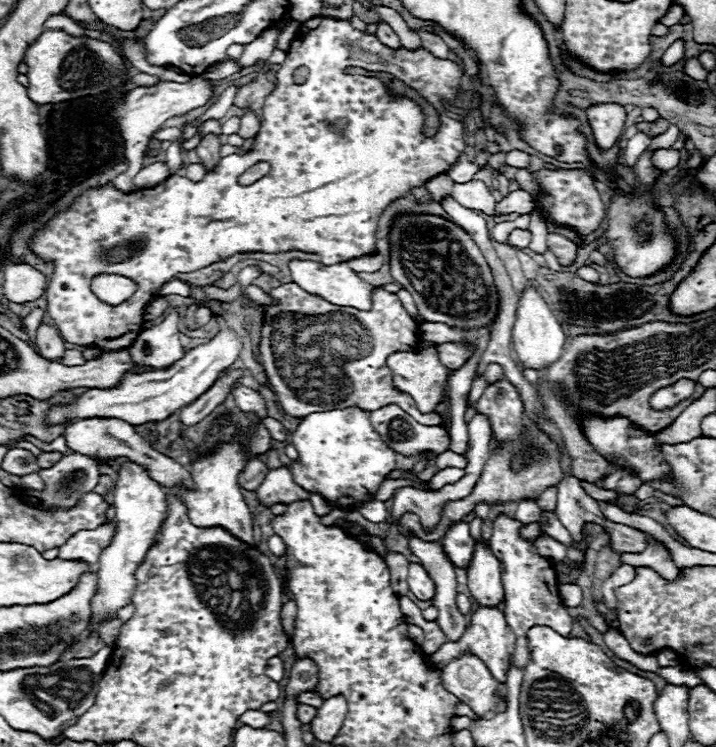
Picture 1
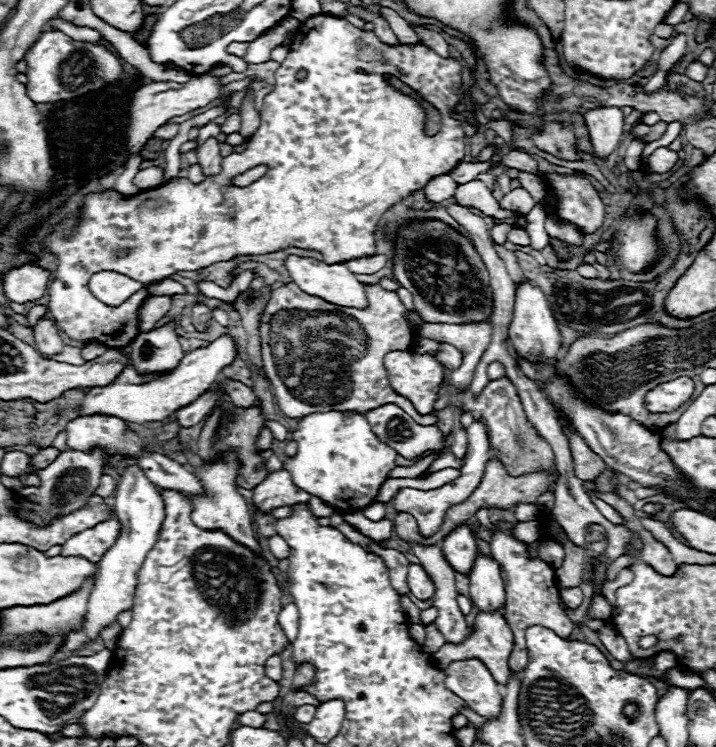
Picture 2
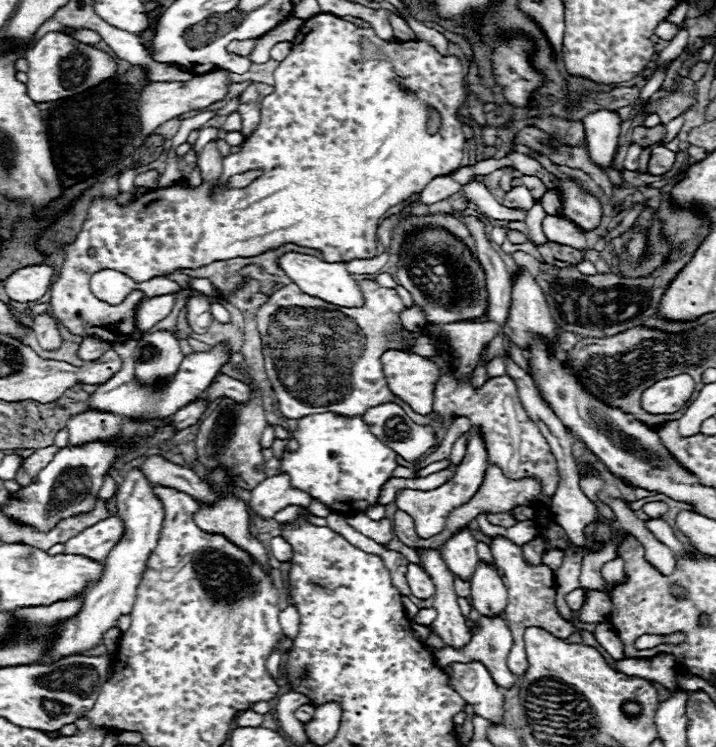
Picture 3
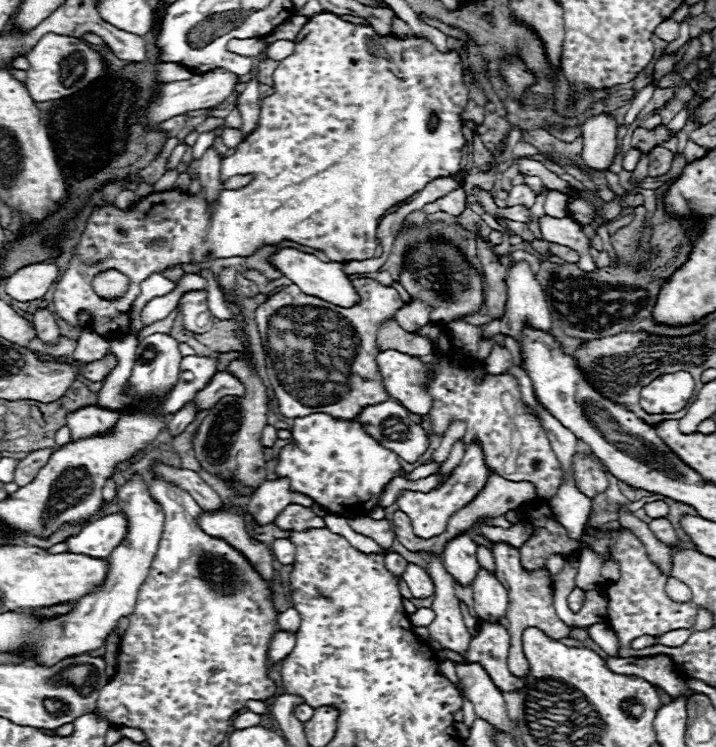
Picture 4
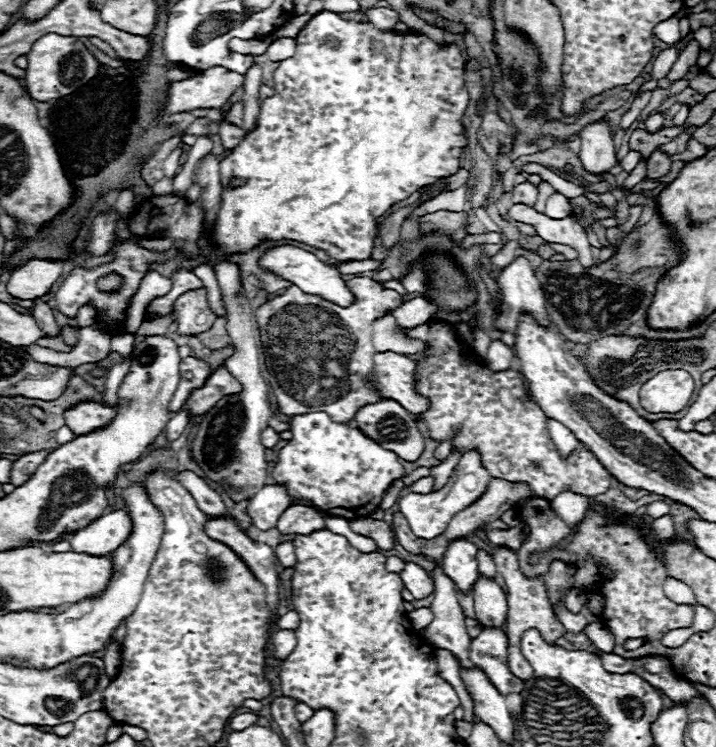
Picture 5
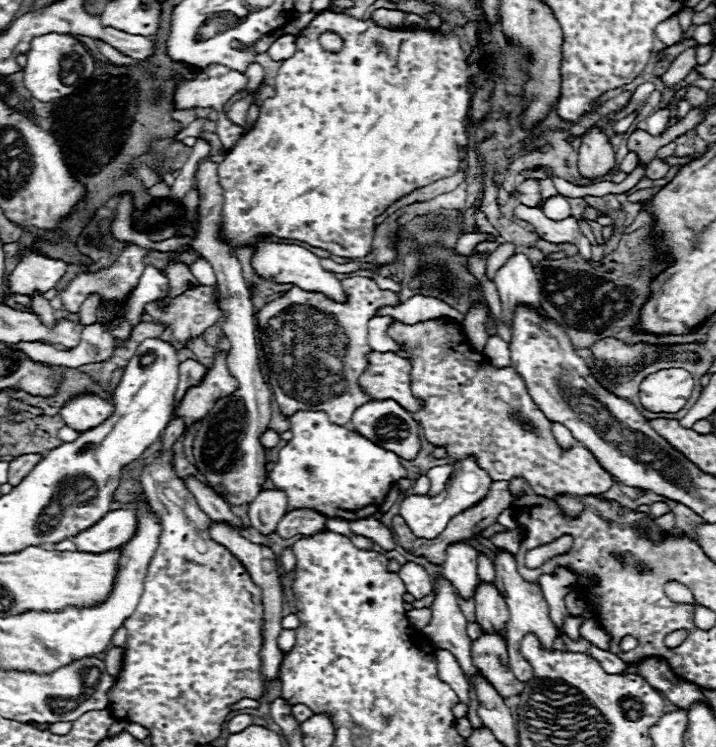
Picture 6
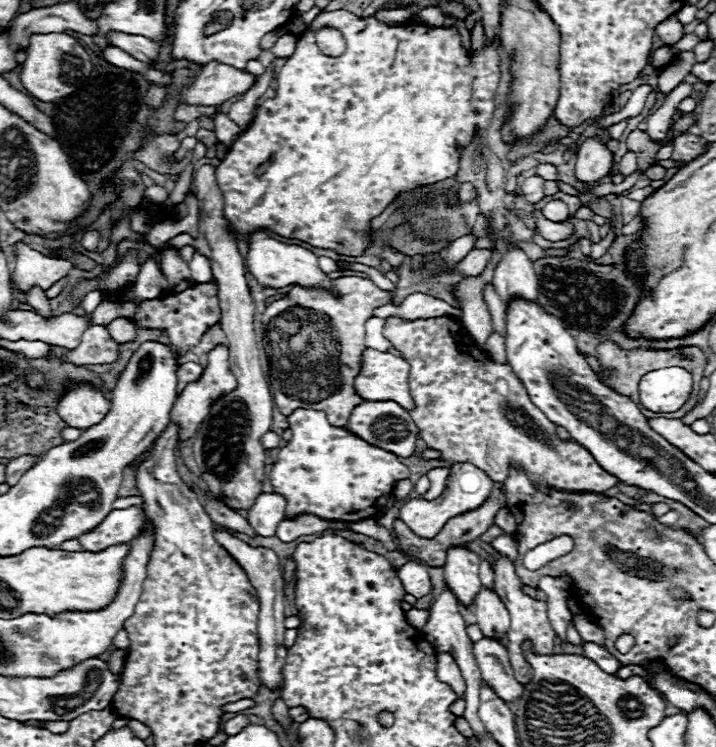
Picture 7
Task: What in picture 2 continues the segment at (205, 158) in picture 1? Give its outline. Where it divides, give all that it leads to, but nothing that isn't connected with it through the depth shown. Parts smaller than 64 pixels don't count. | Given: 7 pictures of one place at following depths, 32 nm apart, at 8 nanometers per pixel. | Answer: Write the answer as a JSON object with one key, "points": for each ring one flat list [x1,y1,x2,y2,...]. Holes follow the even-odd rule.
{"points":[[210,138,206,140,206,144,202,148,198,148,198,164,204,172,204,176,216,176,220,172,220,148,218,148,218,140]]}

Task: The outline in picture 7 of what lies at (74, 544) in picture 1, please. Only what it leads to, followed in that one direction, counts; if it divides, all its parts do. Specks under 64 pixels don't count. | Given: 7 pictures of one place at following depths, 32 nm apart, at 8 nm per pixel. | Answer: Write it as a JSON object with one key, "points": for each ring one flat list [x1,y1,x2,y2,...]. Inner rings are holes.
{"points":[[130,506,126,510,112,510,98,528,80,536,78,540,82,542,84,550,100,552,108,546,134,540,136,536,142,534,146,522,148,516,140,506]]}

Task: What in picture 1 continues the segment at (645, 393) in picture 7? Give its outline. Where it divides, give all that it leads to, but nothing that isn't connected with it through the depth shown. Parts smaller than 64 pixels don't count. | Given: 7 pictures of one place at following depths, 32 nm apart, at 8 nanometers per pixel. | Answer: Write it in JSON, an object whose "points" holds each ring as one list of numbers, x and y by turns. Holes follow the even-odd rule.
{"points":[[678,380,676,384,670,384,666,388,660,388,650,396,650,406,663,410,676,406,680,401,692,396,695,389,694,380]]}

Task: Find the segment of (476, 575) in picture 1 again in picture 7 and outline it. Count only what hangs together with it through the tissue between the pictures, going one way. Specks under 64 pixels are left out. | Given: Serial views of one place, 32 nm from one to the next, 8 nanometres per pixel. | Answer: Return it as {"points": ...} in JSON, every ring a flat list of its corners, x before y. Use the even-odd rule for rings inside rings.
{"points":[[480,590,480,594,474,600,476,606,476,624,482,630,484,636,494,636,494,640,506,638,510,616,502,600,498,598,496,592,490,590]]}

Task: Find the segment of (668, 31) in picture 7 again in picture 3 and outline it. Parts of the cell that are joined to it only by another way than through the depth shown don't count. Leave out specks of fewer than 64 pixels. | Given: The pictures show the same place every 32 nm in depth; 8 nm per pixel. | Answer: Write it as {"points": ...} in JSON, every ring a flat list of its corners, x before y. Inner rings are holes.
{"points":[[662,22,656,26,654,34,656,34,658,38,662,38,662,40,668,40,668,42,670,42,670,40,678,34,678,26,676,26,676,24,672,24,672,22]]}

